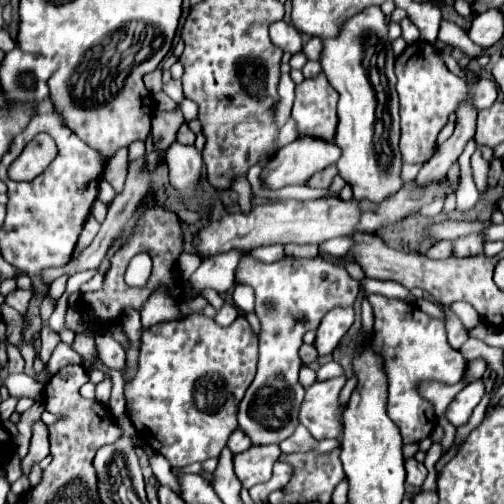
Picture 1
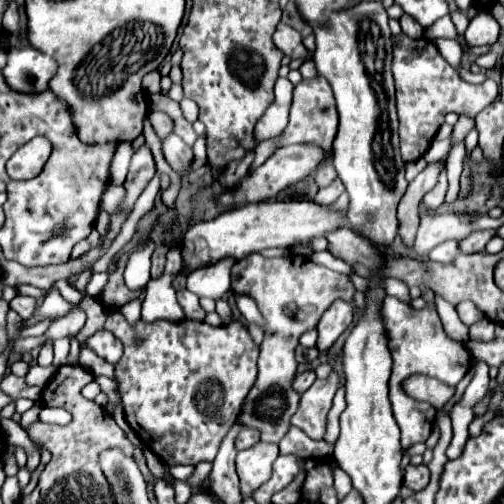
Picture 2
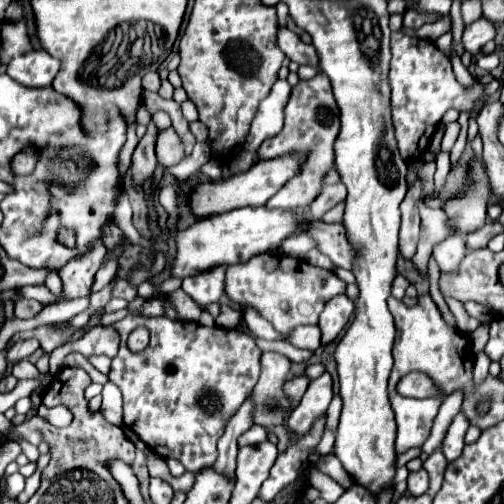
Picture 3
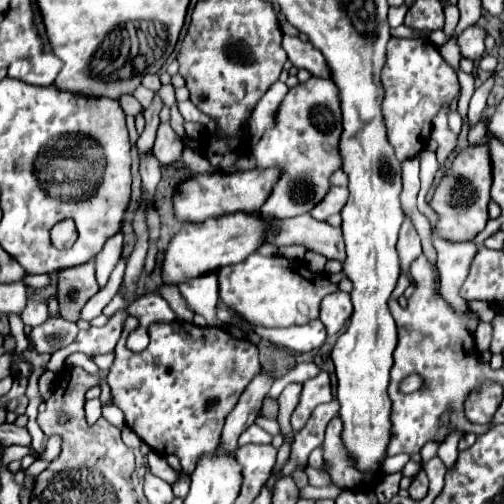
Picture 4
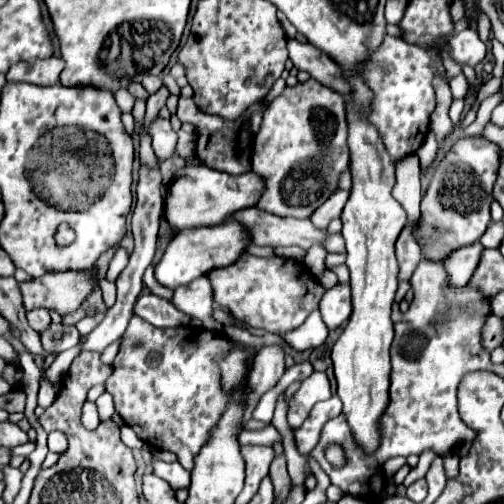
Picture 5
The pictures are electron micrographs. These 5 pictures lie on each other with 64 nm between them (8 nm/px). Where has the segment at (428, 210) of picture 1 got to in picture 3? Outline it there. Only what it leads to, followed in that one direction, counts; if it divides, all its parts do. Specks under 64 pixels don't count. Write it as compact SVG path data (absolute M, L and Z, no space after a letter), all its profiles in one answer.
M438 152L436 164L438 164L438 168L436 168L436 188L440 188L444 184L448 170L450 170L450 152Z

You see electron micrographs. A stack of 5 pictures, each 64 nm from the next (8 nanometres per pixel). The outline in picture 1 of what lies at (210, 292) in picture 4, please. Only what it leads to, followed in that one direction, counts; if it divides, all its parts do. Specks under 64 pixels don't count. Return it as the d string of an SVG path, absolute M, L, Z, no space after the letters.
M230 250L202 260L198 270L190 276L192 288L196 292L202 292L202 290L216 290L218 294L228 292L234 286L234 270L240 258L242 258L242 252Z

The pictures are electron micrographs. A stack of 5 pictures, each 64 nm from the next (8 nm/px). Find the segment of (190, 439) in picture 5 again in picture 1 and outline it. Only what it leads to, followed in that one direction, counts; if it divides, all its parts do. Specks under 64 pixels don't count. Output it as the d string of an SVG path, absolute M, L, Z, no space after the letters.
M190 314L186 318L174 320L174 322L158 322L154 326L150 326L148 330L142 328L142 336L140 336L140 354L138 354L138 368L134 378L124 386L124 398L126 398L126 414L130 418L130 422L136 428L136 434L158 454L162 454L170 466L188 466L192 462L204 462L208 458L216 458L220 456L220 448L224 448L224 444L228 442L230 434L238 428L236 424L236 412L238 412L238 404L244 396L244 392L248 390L248 386L254 380L256 374L256 362L258 362L258 338L254 336L254 332L250 330L250 324L246 322L244 316L238 316L230 326L222 328L218 326L212 318L206 318L202 314Z

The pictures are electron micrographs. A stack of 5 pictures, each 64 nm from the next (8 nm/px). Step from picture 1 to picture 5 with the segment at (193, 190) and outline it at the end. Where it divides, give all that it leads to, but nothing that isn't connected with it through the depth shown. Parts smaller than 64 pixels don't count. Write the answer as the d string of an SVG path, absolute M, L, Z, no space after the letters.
M156 118L150 126L148 126L148 134L152 136L152 148L156 152L156 156L160 160L166 160L174 154L174 148L176 148L176 132L172 130L170 126L170 120L164 120L164 118Z

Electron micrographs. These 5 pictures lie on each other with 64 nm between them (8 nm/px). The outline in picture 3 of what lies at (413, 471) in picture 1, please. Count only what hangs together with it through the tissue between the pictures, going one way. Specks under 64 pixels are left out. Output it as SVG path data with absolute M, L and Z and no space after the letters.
M418 470L418 472L412 472L408 474L408 488L410 488L410 494L412 496L420 496L426 492L428 488L428 476L426 476L426 470Z

